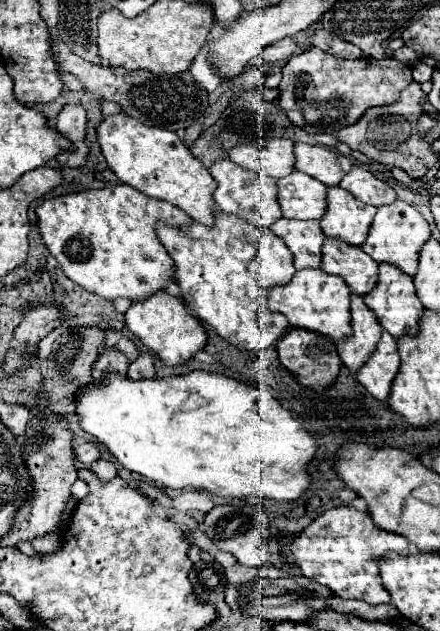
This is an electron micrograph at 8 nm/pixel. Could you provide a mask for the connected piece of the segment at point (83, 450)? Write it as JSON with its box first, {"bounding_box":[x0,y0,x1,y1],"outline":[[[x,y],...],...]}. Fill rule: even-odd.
{"bounding_box":[73,441,101,465],"outline":[[[87,441],[87,443],[73,443],[73,449],[77,453],[77,459],[81,463],[85,463],[85,465],[91,465],[91,463],[95,463],[101,457],[99,447],[95,443],[91,443],[91,441]]]}

